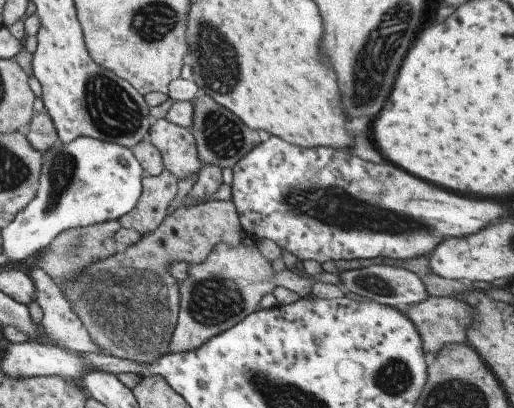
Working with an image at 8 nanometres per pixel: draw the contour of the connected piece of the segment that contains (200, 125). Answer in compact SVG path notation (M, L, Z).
M205 94L203 97L195 98L192 102L195 106L192 131L197 140L202 162L233 169L253 148L263 142L256 130L250 128L231 110L216 102L215 98Z

